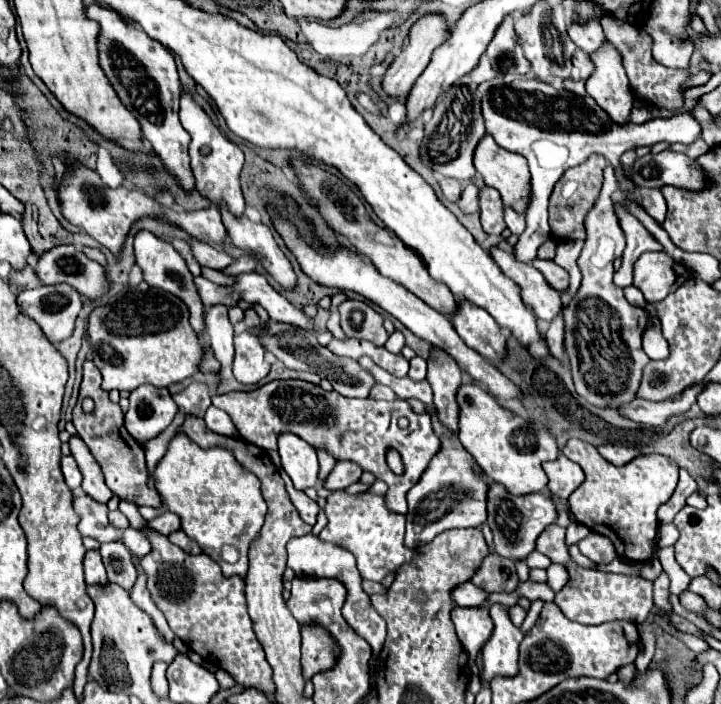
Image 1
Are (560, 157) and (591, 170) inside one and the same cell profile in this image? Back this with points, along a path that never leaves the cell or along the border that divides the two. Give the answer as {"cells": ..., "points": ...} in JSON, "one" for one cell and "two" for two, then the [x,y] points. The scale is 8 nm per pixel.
{"cells":"two","points":[[551,238],[549,200],[558,179],[569,168],[584,164],[586,159],[595,154],[605,157],[608,163]]}

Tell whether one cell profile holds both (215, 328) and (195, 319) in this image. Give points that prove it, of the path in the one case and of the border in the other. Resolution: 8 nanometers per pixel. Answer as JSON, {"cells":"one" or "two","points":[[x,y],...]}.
{"cells":"two","points":[[204,317],[204,335],[211,347],[213,358],[215,358],[218,364],[217,372],[215,372],[214,376]]}

